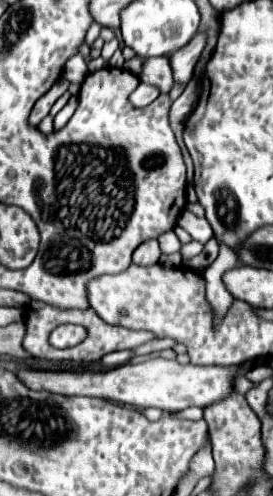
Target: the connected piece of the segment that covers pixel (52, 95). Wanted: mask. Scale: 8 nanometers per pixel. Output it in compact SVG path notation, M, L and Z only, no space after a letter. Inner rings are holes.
M59 79L59 81L35 103L35 107L33 107L33 111L31 111L31 117L29 117L31 125L39 125L39 121L49 115L53 103L55 103L67 89L69 89L69 81L67 81L67 79Z

